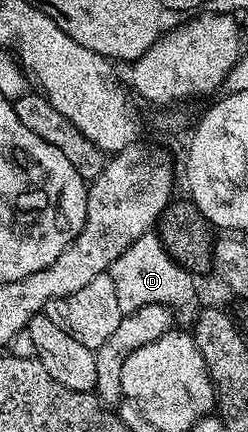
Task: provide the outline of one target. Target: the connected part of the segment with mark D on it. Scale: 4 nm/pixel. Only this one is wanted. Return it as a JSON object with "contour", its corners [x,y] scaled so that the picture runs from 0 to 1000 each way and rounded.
{"contour":[[[629,539],[560,546],[480,602],[464,602],[452,627],[456,655],[480,676],[480,713],[492,727],[524,727],[593,704],[657,704],[698,720],[710,743],[762,759],[794,731],[794,662],[782,637],[738,623],[665,579]]]}

